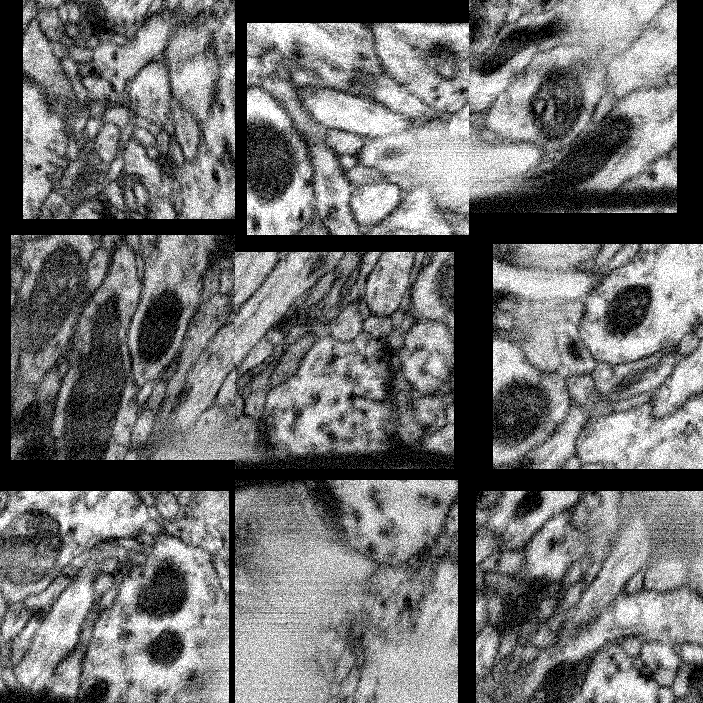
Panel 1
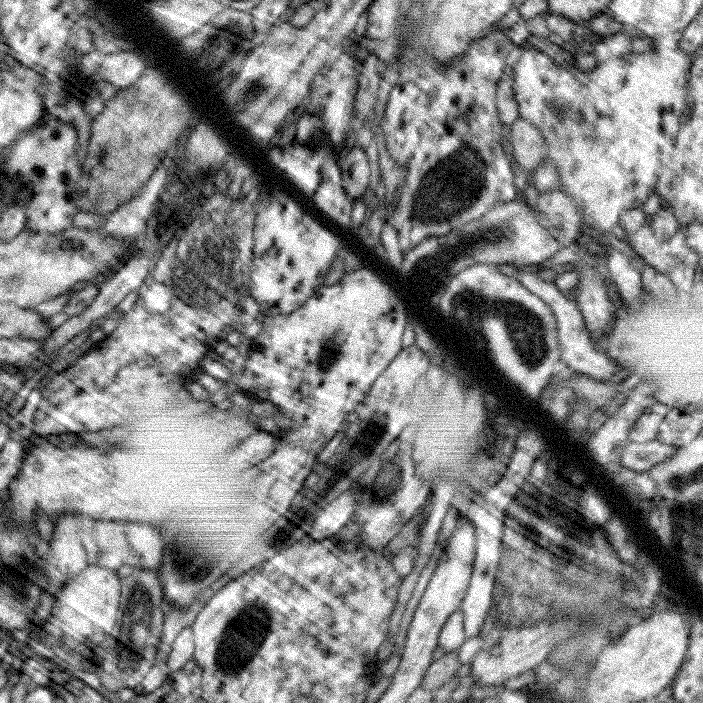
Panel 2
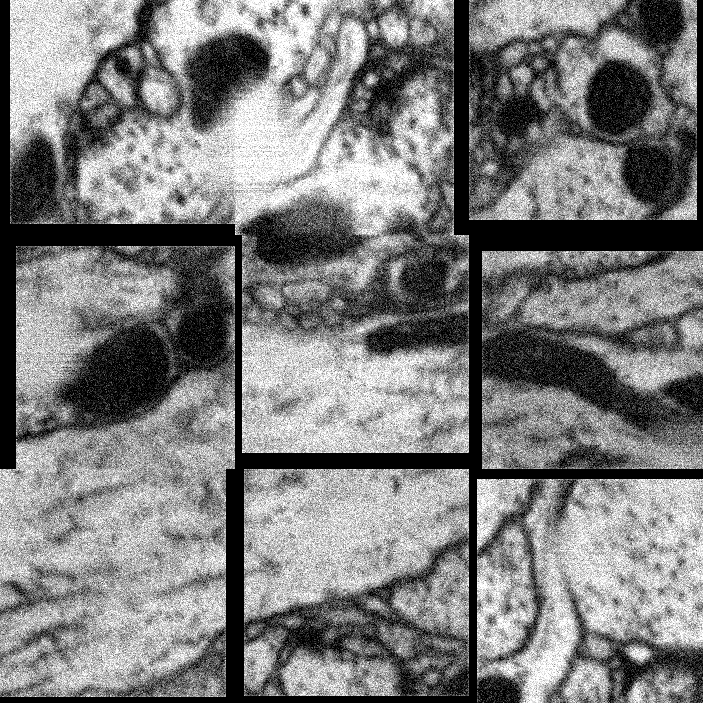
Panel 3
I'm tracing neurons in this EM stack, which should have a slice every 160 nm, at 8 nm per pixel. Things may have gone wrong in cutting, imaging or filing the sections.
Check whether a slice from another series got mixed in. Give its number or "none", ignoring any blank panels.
3

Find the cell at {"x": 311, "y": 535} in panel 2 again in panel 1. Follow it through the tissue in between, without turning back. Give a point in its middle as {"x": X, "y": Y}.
{"x": 696, "y": 371}

